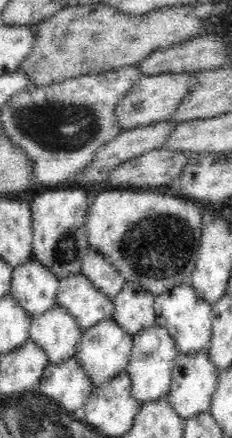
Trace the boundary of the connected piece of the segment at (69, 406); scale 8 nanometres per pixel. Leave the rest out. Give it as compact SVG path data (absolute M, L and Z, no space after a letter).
M74 355L62 363L49 363L37 388L71 414L83 407L92 390L92 382Z

